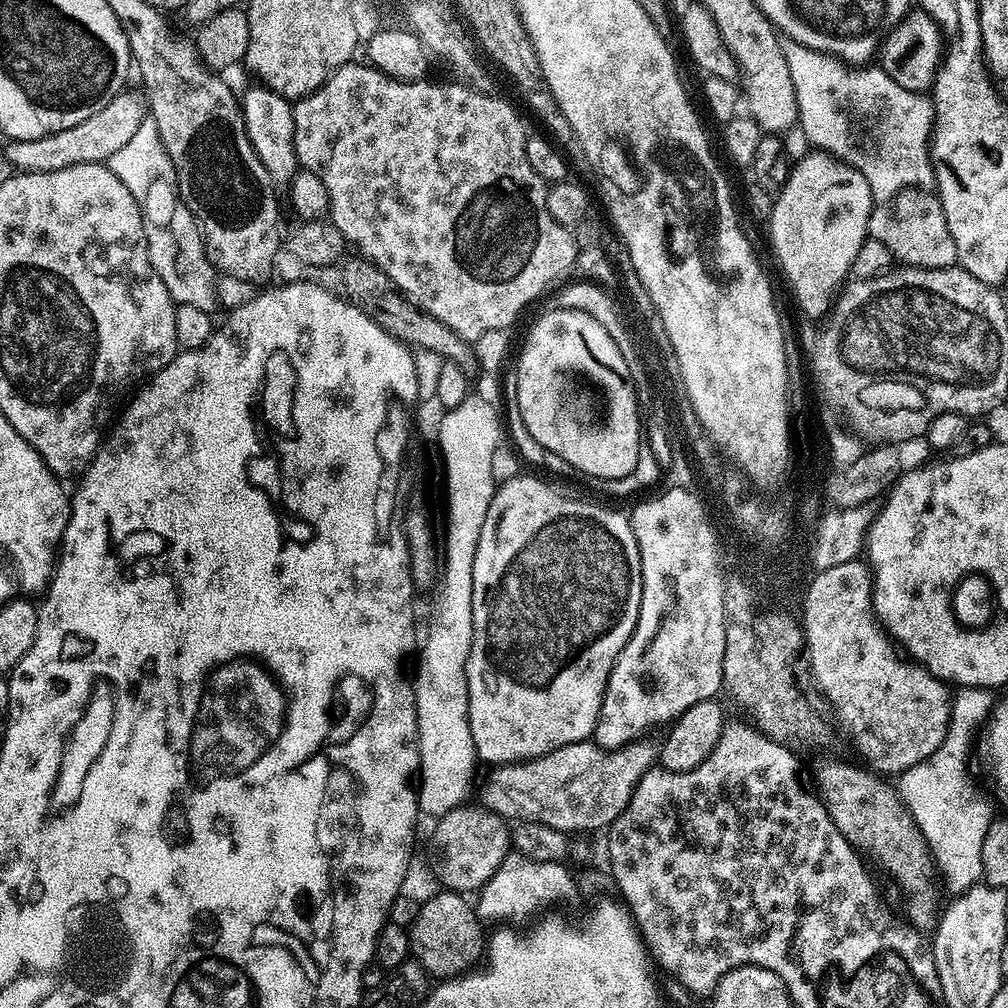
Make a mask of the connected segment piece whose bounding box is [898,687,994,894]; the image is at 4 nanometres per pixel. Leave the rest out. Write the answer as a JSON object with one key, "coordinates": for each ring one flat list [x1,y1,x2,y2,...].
{"coordinates":[[986,688,955,689,952,697,952,713,946,730,946,738,922,762,899,773,898,791,910,810,918,830,930,846,932,859,941,874,945,889,959,894,983,879,982,842,986,842,986,830,992,825,994,813,986,797,968,773,968,755,972,752,972,739,980,727,993,714,993,693]]}

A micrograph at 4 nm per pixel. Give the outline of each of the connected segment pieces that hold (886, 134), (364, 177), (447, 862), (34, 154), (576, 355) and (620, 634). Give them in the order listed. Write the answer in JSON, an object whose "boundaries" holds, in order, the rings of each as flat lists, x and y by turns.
{"boundaries":[[[794,40,783,41,784,53,786,54,786,66,790,66,790,82,794,82,794,94,796,95,796,110,798,113,799,131,804,131,806,139,812,143,811,147,816,150,827,152,828,155,843,160,852,168,857,168,866,178,866,182,872,191,872,198,876,204,885,204,891,196,897,196,904,188,918,188,933,183,932,162,930,159,930,135,932,132,932,101,923,92,911,92,906,86,898,86,890,74,886,74,879,66,849,66,843,60,829,56,827,52,819,52,813,48,802,46]],[[356,63,341,64,318,91,295,101,292,110,299,167,322,178,322,186,328,191,330,222,344,235,345,241,357,244,364,251,361,253,378,265,413,304,438,318,438,322,446,322,446,326,462,339,475,342,488,330,511,329,520,311,531,300,538,299,559,276,566,275,572,263,578,260,576,240,568,233,571,231,559,224,546,206,549,185,537,174,534,166,530,166,530,158,526,158,526,131,515,106,499,100,496,94,476,92,461,82,424,84,423,79,392,79,375,66]],[[483,806,468,807,455,808,439,817,437,830,430,837,440,855,434,864,436,878,445,889,461,894,480,890,510,852,509,821]],[[119,92,109,104,98,110,98,114,90,114,86,122,78,122,78,126,70,130,58,130,58,134,37,140,13,140,5,143,3,159,11,161,13,167,21,172,49,172,75,164,103,164,118,154,118,150,122,150,122,146,126,146,126,142,130,142,130,138,134,138,134,134,145,127,146,100,137,92]],[[553,307,549,316,544,316,540,320,540,324,536,324,532,328,532,333,524,340,524,364,520,364,516,368,516,383,514,389,517,392,518,407,524,413,526,422,526,430,530,430,530,434,534,438,534,442,540,442,542,446,548,450,552,450,559,457,565,459,575,470,584,471,588,476,600,476,604,480,613,480,619,476,630,474,630,470,634,470,636,465,636,449,638,439,638,415,636,392,632,386,628,373,622,370,622,363,618,350,612,347,612,339,610,334,606,334,602,330,600,324,594,322,594,318,581,314,573,308]],[[519,474,512,480,507,480,497,487,494,498,490,502,490,510,486,510,486,522,482,522,482,534,478,538,478,550,474,554,474,566,472,567,472,577,474,578,474,590,472,591,472,621,474,622,474,638,470,646,468,655,468,665,466,674,468,675,468,721,470,722,470,734,474,738,476,755,481,761,484,760,488,766,499,766,502,764,514,764,522,760,532,760,535,756,545,756,550,754,550,750,558,750,558,746,573,744,579,740,589,739,596,731,596,719,600,717,600,707,604,701,604,691,608,685,608,679,612,673,614,662,618,654,626,646,626,642,631,638,632,632,636,629,638,614,640,613,640,603,642,602,642,570,640,569,640,555,638,554,638,542,634,538,631,519,620,512,615,512,612,508,603,508,600,504,587,504,584,500,575,500,572,496,563,496,560,492,555,492,544,480,539,480,536,476,526,476]]]}

